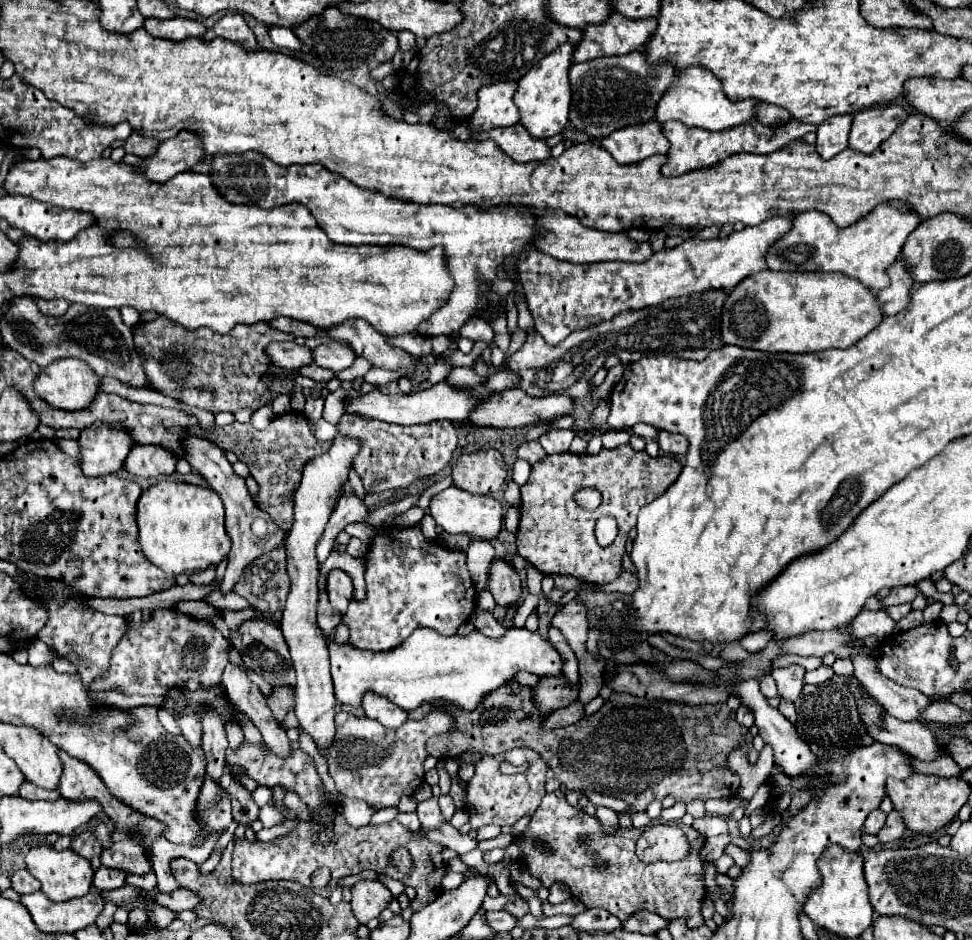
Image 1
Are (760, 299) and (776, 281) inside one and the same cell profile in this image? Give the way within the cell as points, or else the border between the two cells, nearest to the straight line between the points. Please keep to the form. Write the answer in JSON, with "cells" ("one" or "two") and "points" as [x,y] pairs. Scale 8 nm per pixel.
{"cells":"one","points":[[768,298],[771,290]]}

